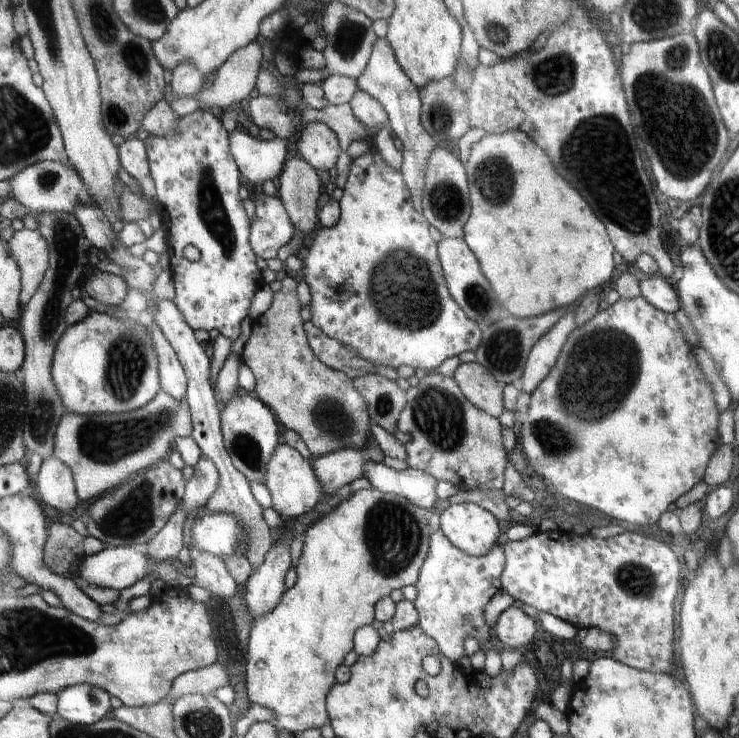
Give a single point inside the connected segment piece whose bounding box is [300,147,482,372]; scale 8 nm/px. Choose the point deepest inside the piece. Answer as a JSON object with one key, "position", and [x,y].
{"position":[377,287]}

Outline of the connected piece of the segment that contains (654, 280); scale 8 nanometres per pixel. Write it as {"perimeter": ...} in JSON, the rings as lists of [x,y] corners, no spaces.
{"perimeter":[[[652,275],[650,278],[639,282],[641,295],[662,312],[668,314],[675,313],[680,309],[680,300],[676,296],[676,291],[672,288],[672,284],[668,282],[662,275]]]}

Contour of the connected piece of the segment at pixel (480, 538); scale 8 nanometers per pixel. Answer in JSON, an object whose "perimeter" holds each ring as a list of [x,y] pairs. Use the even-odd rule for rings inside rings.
{"perimeter":[[[474,503],[452,504],[440,516],[440,529],[455,547],[480,558],[494,550],[500,534],[498,520]]]}

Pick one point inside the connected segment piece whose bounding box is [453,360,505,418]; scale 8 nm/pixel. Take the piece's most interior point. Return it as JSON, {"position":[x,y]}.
{"position":[477,384]}

